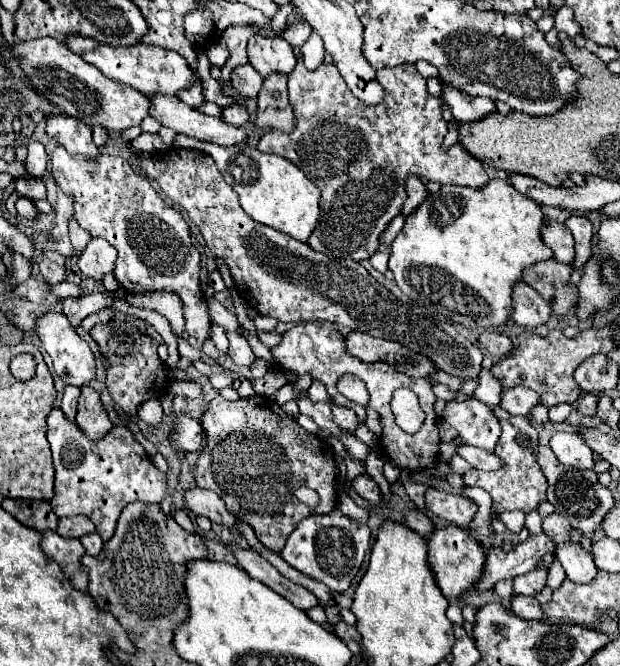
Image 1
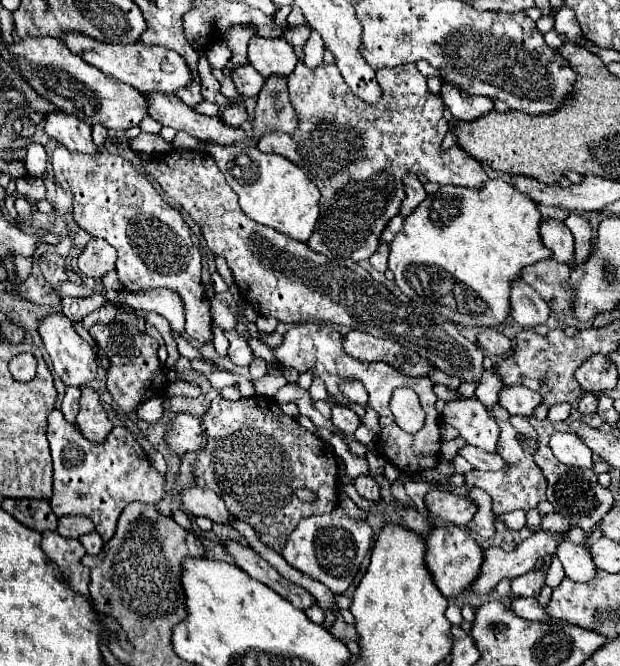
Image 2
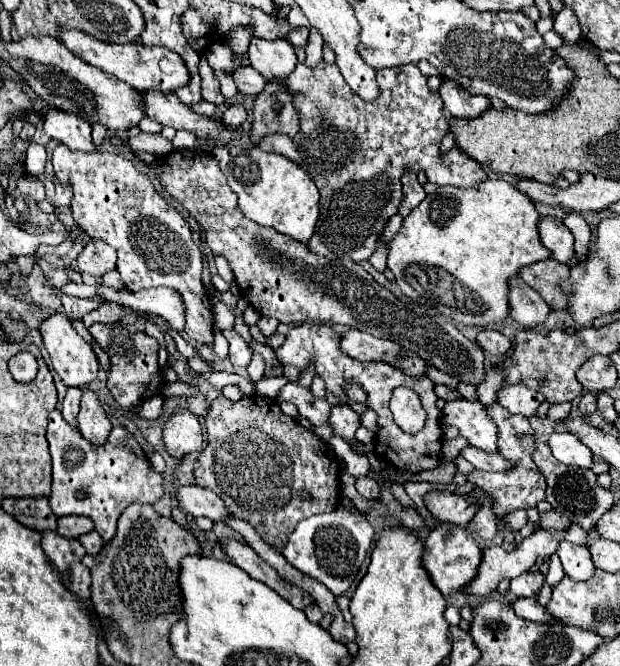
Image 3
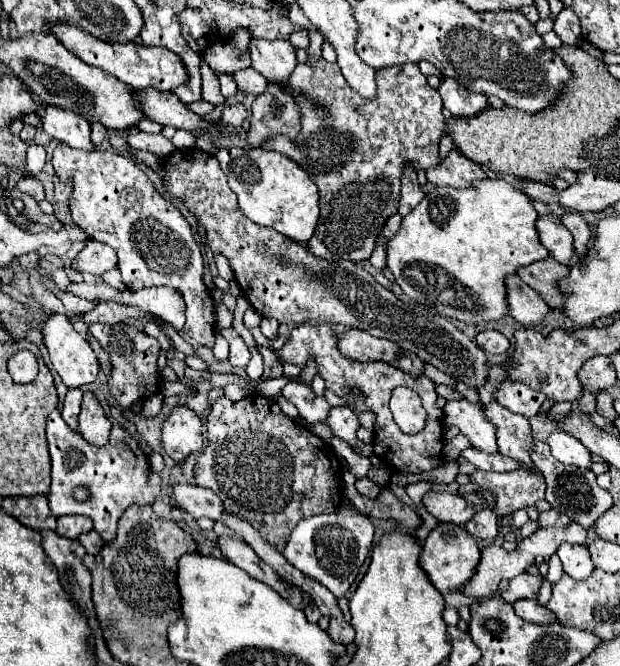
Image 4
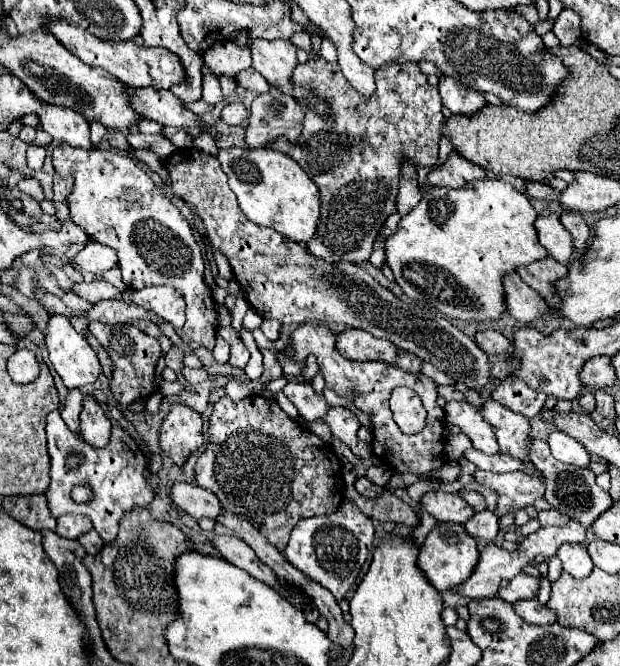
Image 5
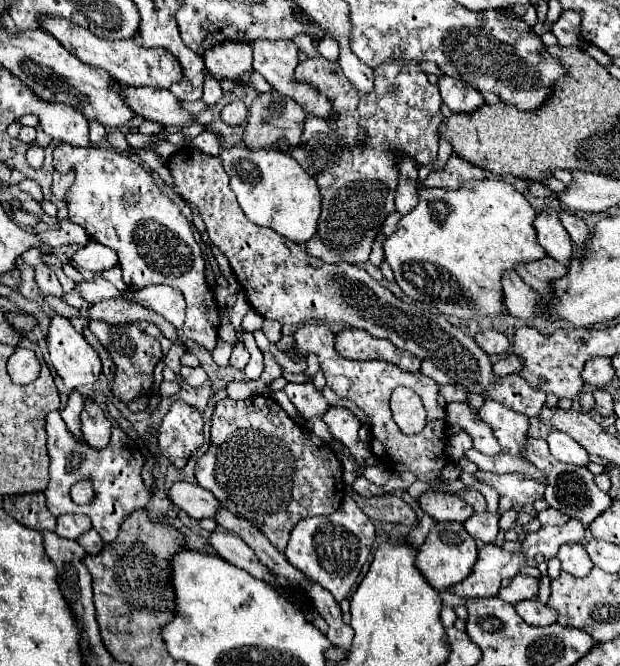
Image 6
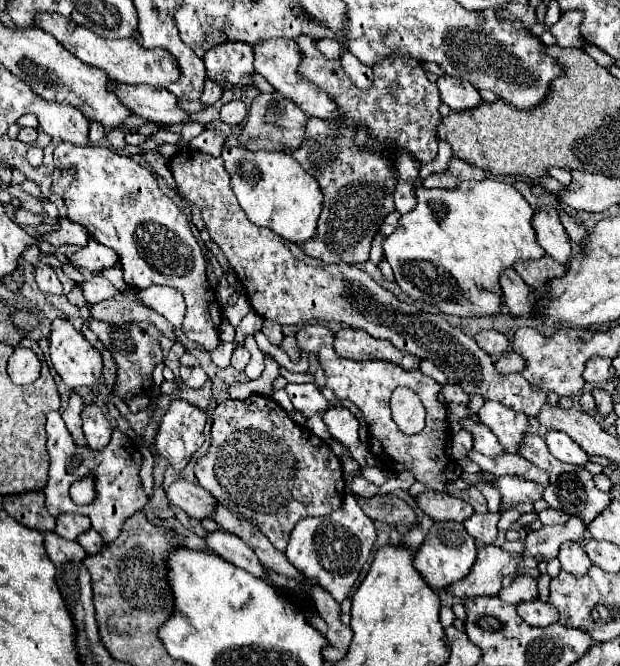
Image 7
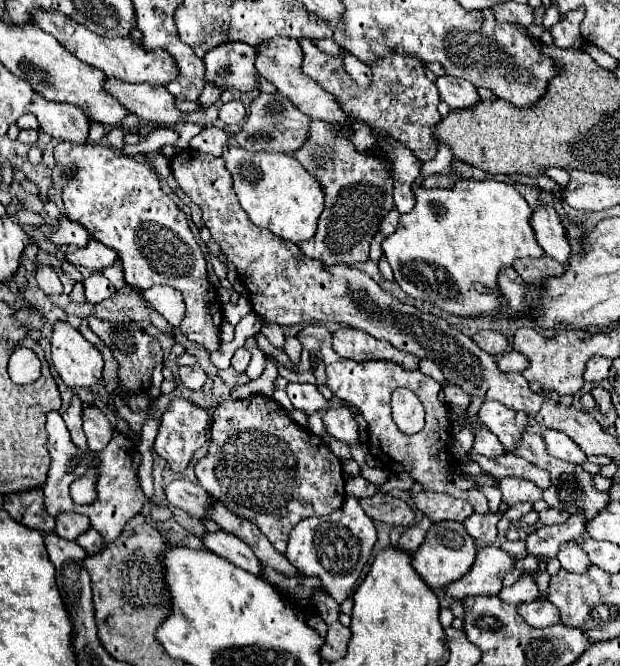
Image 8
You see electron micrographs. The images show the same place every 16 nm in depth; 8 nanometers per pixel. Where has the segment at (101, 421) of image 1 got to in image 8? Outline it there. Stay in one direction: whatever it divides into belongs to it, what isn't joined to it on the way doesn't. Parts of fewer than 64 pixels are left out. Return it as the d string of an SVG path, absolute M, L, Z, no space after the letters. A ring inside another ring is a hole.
M90 404L82 412L82 420L84 420L84 434L88 440L88 448L94 452L102 450L110 442L112 432L114 432L108 418L102 414L98 406Z

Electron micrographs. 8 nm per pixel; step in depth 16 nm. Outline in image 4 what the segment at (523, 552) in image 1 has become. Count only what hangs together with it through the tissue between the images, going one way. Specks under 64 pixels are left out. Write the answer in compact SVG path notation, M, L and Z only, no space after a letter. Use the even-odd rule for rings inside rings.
M570 522L566 528L538 528L532 536L524 538L516 550L512 552L506 552L504 548L500 546L486 546L482 550L482 558L480 558L480 564L476 568L476 574L472 576L472 580L468 584L464 584L464 588L460 592L464 592L466 596L492 596L496 590L498 590L498 584L500 580L508 578L516 578L518 574L526 572L530 566L534 566L538 562L538 556L548 560L562 542L572 542L572 544L586 544L586 530L576 524L576 522Z

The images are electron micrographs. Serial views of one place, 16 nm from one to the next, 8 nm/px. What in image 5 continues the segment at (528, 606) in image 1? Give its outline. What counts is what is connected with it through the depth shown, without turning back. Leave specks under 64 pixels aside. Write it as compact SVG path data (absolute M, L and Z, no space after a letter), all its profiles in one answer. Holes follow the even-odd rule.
M536 598L516 602L516 604L514 604L514 610L516 610L518 616L522 616L522 618L524 618L526 622L530 622L530 624L546 626L546 624L556 622L556 614L554 614L550 608L542 606Z

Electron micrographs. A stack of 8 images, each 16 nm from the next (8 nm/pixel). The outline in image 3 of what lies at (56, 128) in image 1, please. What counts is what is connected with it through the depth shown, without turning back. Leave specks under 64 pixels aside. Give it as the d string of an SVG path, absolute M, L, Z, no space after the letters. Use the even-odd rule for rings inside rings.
M48 110L44 114L44 132L50 134L56 142L68 146L70 150L96 152L96 146L90 136L90 124L62 110Z

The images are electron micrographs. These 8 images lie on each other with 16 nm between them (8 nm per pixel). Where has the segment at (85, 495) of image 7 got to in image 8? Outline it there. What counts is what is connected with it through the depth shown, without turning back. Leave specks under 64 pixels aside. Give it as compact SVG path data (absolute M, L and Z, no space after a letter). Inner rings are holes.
M90 470L86 476L82 476L80 480L76 480L70 488L72 500L76 504L90 504L96 498L96 488L94 488L96 480L94 480L94 472Z

